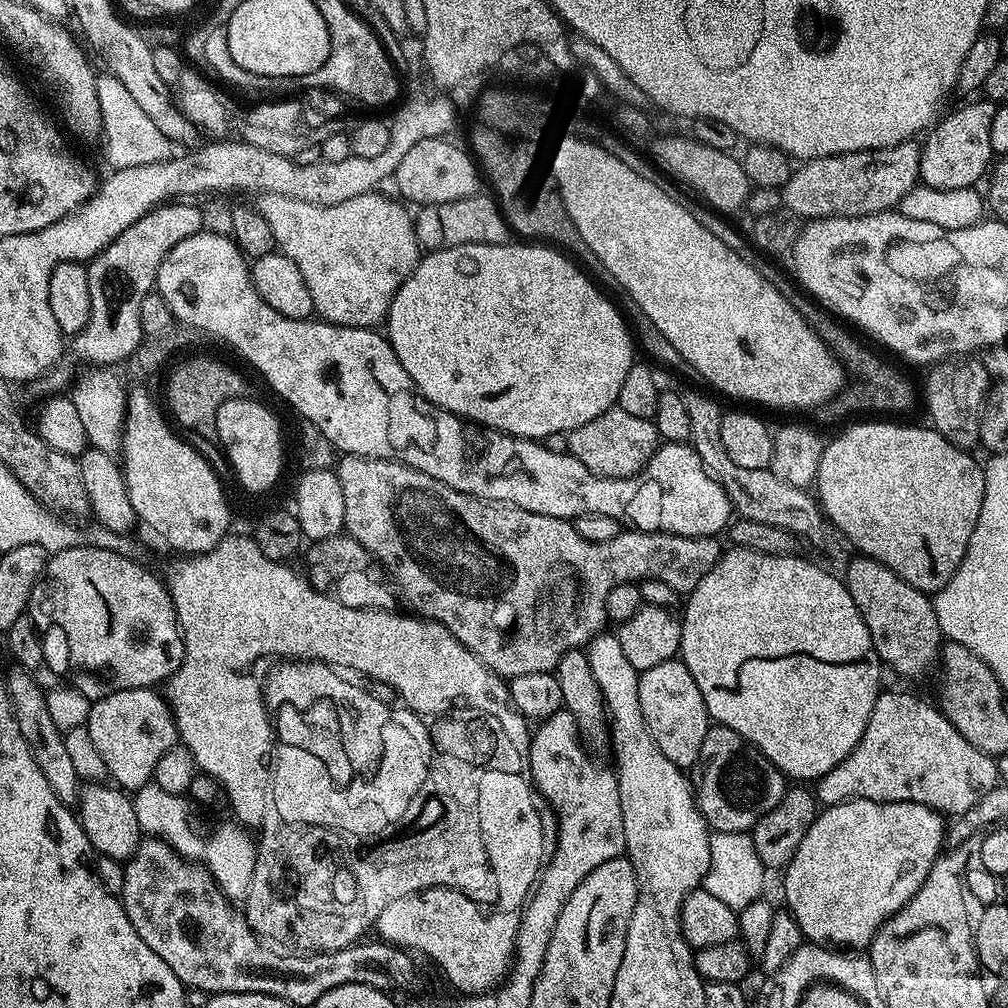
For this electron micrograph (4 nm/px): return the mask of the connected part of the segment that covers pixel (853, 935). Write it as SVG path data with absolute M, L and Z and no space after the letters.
M843 800L840 804L825 807L806 830L802 842L798 842L794 858L790 858L783 869L787 911L798 922L805 941L817 946L867 949L874 934L888 921L888 917L902 910L902 906L914 898L922 882L926 882L926 874L930 874L945 844L945 817L933 808L909 800L893 804L873 800Z

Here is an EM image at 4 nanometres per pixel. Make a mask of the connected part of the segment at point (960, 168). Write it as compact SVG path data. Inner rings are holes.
M985 98L976 99L973 104L964 104L957 112L950 113L945 120L943 117L927 133L928 141L923 141L920 149L920 180L929 188L958 190L979 185L979 180L985 179L994 160L990 130L996 117L996 104Z

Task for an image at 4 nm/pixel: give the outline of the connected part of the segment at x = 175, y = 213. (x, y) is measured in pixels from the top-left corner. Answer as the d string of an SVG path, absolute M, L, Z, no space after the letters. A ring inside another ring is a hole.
M165 202L159 208L151 208L134 226L126 226L112 244L87 261L90 322L70 344L70 352L78 359L89 360L87 363L92 366L116 366L112 364L127 356L135 357L136 347L145 337L138 309L142 298L153 291L161 261L178 242L205 231L204 216L192 204L195 203Z

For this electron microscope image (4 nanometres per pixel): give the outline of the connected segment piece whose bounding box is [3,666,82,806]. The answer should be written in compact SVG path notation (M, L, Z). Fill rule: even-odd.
M12 666L8 677L3 681L12 703L12 713L18 722L18 734L24 739L24 747L32 755L34 762L38 762L38 770L42 770L42 778L50 782L50 790L62 803L75 805L80 799L82 781L74 770L70 753L66 750L64 733L54 726L50 718L50 709L46 707L45 689L39 688L30 673L19 666Z

